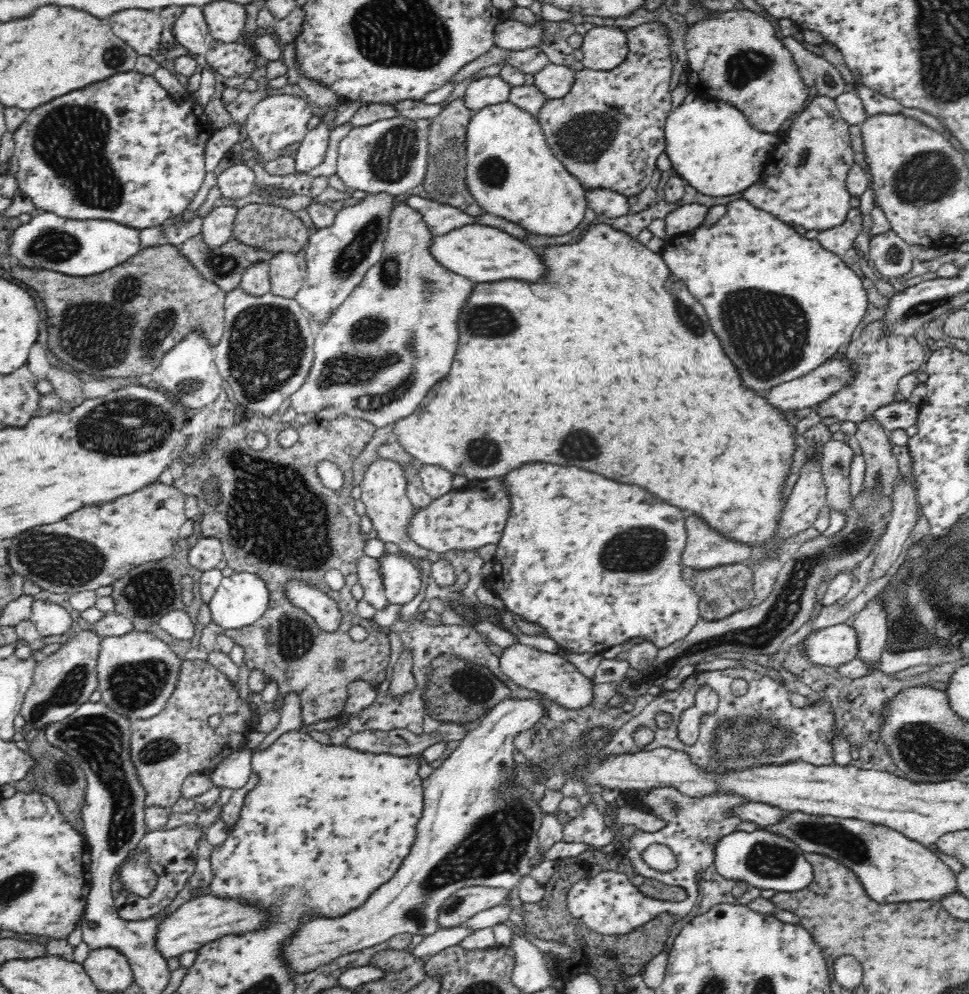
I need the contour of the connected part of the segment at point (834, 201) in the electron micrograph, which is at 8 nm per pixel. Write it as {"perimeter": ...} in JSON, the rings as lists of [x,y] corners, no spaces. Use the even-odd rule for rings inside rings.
{"perimeter":[[[816,95],[816,97],[811,101],[810,106],[808,106],[808,110],[804,111],[802,115],[798,116],[796,120],[790,125],[788,130],[785,130],[784,133],[781,134],[780,141],[776,146],[774,146],[774,154],[770,156],[772,160],[768,160],[766,168],[766,178],[764,178],[764,184],[762,186],[754,186],[754,188],[750,188],[750,192],[742,192],[744,198],[752,201],[756,206],[760,206],[764,210],[771,212],[772,214],[778,214],[780,219],[784,220],[786,218],[786,222],[788,224],[796,224],[803,226],[806,230],[822,230],[829,229],[838,226],[844,222],[844,219],[847,217],[849,208],[850,208],[850,191],[847,189],[847,172],[851,167],[851,164],[854,163],[854,151],[852,151],[852,145],[850,144],[850,137],[848,133],[849,124],[842,118],[840,114],[840,109],[838,109],[838,105],[836,104],[836,99],[826,95]]]}

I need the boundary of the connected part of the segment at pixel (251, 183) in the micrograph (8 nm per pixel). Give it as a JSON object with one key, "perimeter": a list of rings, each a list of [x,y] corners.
{"perimeter":[[[245,162],[232,165],[218,176],[221,194],[234,200],[250,196],[256,185],[256,171]]]}

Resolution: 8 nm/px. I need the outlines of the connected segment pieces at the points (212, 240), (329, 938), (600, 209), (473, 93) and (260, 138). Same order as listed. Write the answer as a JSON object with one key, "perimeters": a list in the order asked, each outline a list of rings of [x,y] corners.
{"perimeters":[[[[222,205],[212,210],[212,214],[202,223],[202,231],[206,235],[208,244],[217,247],[234,238],[239,212],[238,206]]],[[[508,698],[504,700],[504,702],[500,702],[498,706],[492,708],[492,712],[481,719],[481,724],[476,730],[467,732],[464,738],[460,740],[460,745],[456,750],[450,754],[448,759],[444,760],[442,767],[435,770],[427,780],[423,780],[421,816],[415,824],[416,836],[414,836],[410,852],[404,857],[402,864],[400,864],[398,870],[388,879],[388,882],[381,884],[375,891],[372,891],[372,894],[368,896],[364,904],[360,904],[358,908],[346,912],[344,916],[328,916],[328,918],[316,917],[303,921],[302,923],[300,922],[300,926],[290,936],[287,936],[283,941],[277,944],[277,958],[290,976],[307,975],[310,972],[318,970],[318,968],[322,968],[334,962],[334,960],[340,958],[340,956],[370,948],[370,946],[386,942],[386,940],[390,940],[390,938],[394,938],[394,936],[400,936],[400,934],[423,934],[424,936],[434,934],[434,932],[441,928],[438,920],[440,912],[448,902],[453,900],[459,890],[468,888],[469,886],[481,886],[505,888],[509,891],[519,885],[519,881],[522,880],[524,876],[529,876],[530,871],[534,867],[532,866],[532,858],[539,856],[542,853],[540,851],[543,850],[543,848],[541,848],[543,845],[540,841],[540,830],[545,814],[544,808],[542,808],[542,804],[540,804],[540,800],[538,800],[536,790],[533,786],[527,786],[527,784],[520,782],[521,766],[514,760],[514,745],[512,740],[517,732],[536,723],[541,714],[541,706],[537,704],[536,700],[522,700],[522,702],[520,702],[519,700],[510,700]]],[[[597,186],[586,189],[587,205],[597,215],[606,215],[610,218],[627,213],[627,196],[612,190]]],[[[498,75],[475,79],[466,88],[463,103],[469,111],[474,113],[482,111],[483,108],[496,106],[508,100],[510,86]]],[[[270,95],[262,99],[252,112],[247,116],[246,130],[252,144],[264,161],[272,162],[282,152],[294,144],[300,142],[307,133],[307,122],[313,116],[315,107],[306,103],[304,99],[294,95]]]]}

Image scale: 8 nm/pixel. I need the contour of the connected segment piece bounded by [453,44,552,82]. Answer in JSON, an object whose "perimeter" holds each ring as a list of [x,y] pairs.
{"perimeter":[[[536,44],[520,50],[506,50],[494,45],[488,52],[485,52],[479,59],[468,63],[462,70],[453,76],[458,82],[464,78],[472,76],[476,71],[492,64],[498,66],[511,66],[522,73],[535,75],[552,64],[550,57],[544,51],[540,50]]]}

